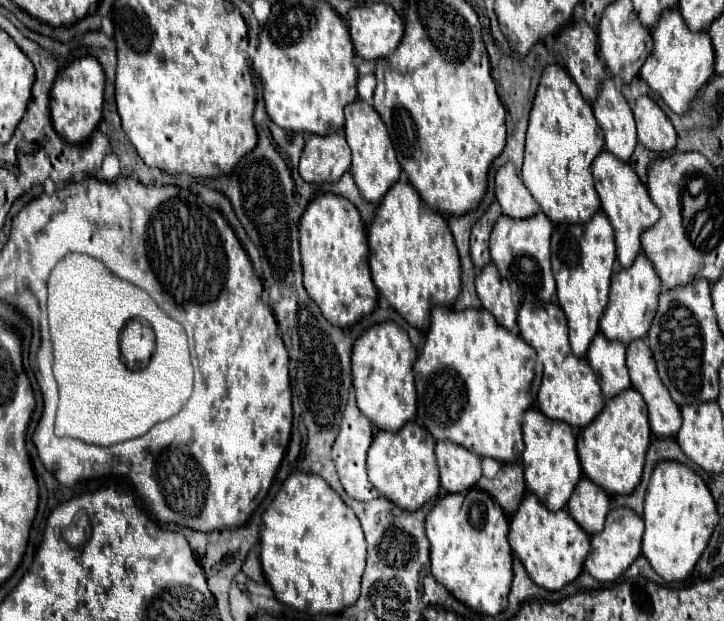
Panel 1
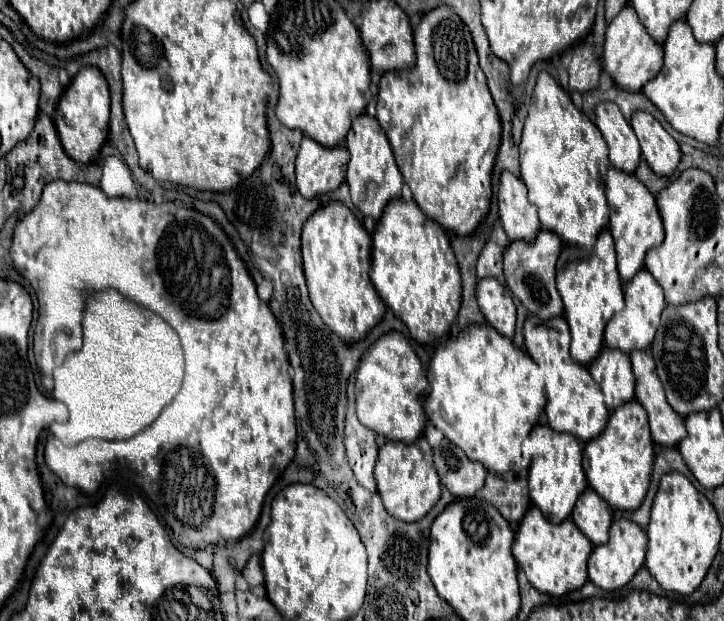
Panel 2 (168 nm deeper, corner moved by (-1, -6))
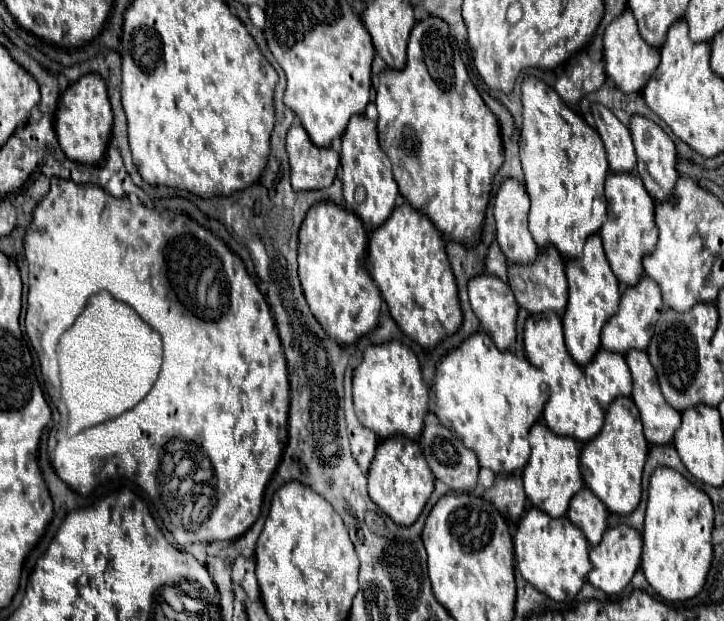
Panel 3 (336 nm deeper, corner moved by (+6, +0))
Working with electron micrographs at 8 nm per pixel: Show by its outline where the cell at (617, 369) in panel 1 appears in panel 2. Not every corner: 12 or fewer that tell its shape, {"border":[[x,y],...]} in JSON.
{"border":[[604,348],[588,366],[608,410],[634,398],[624,352]]}

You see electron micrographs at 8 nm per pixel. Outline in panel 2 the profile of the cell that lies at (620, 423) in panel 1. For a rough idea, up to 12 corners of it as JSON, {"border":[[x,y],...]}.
{"border":[[630,400],[584,448],[584,472],[616,510],[650,486],[654,442]]}

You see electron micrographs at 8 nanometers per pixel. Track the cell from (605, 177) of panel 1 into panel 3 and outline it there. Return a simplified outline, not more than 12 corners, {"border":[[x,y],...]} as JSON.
{"border":[[635,174],[605,180],[601,228],[621,284],[643,274],[655,250],[655,200]]}

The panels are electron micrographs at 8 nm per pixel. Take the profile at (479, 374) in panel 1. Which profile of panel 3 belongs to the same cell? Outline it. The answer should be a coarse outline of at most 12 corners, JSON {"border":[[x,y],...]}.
{"border":[[479,330],[439,360],[435,416],[499,474],[527,464],[541,370]]}

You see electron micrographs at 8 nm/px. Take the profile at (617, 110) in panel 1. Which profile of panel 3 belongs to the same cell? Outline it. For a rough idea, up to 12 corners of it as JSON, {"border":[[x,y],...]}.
{"border":[[603,104],[591,114],[609,168],[631,172],[635,150],[629,128]]}

